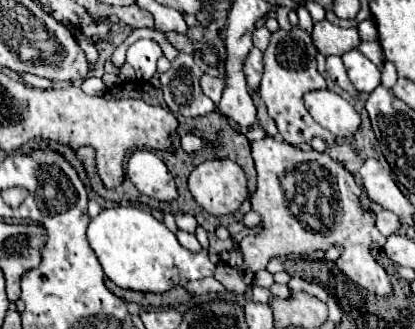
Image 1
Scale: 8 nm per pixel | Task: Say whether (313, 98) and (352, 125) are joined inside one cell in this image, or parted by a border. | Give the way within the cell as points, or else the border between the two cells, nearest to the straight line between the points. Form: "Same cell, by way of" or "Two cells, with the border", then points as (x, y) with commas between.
Same cell, by way of (332, 114)

